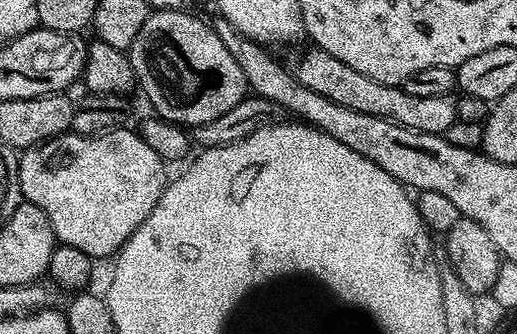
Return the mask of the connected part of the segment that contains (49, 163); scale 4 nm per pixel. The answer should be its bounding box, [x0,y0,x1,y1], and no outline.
[19,128,169,259]

